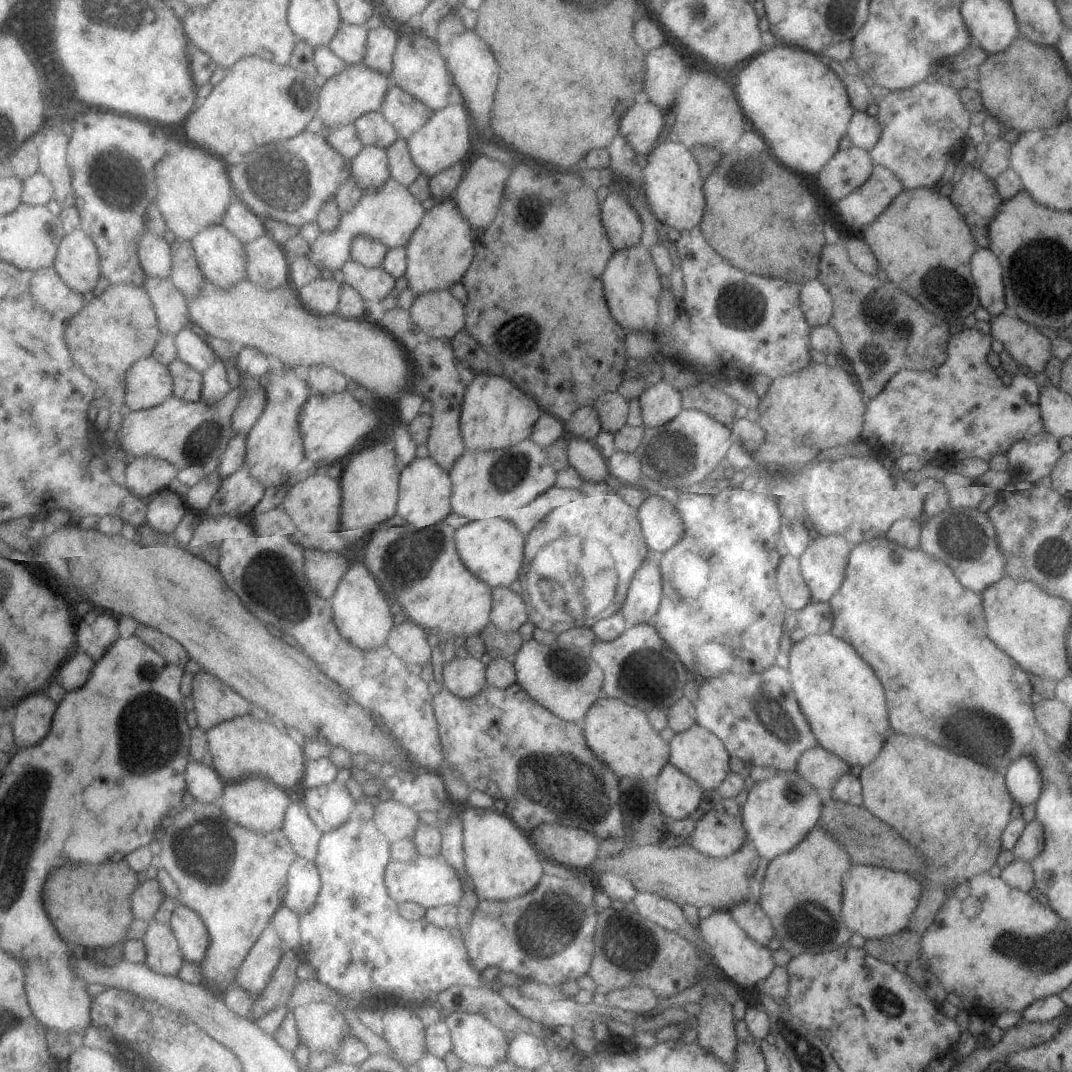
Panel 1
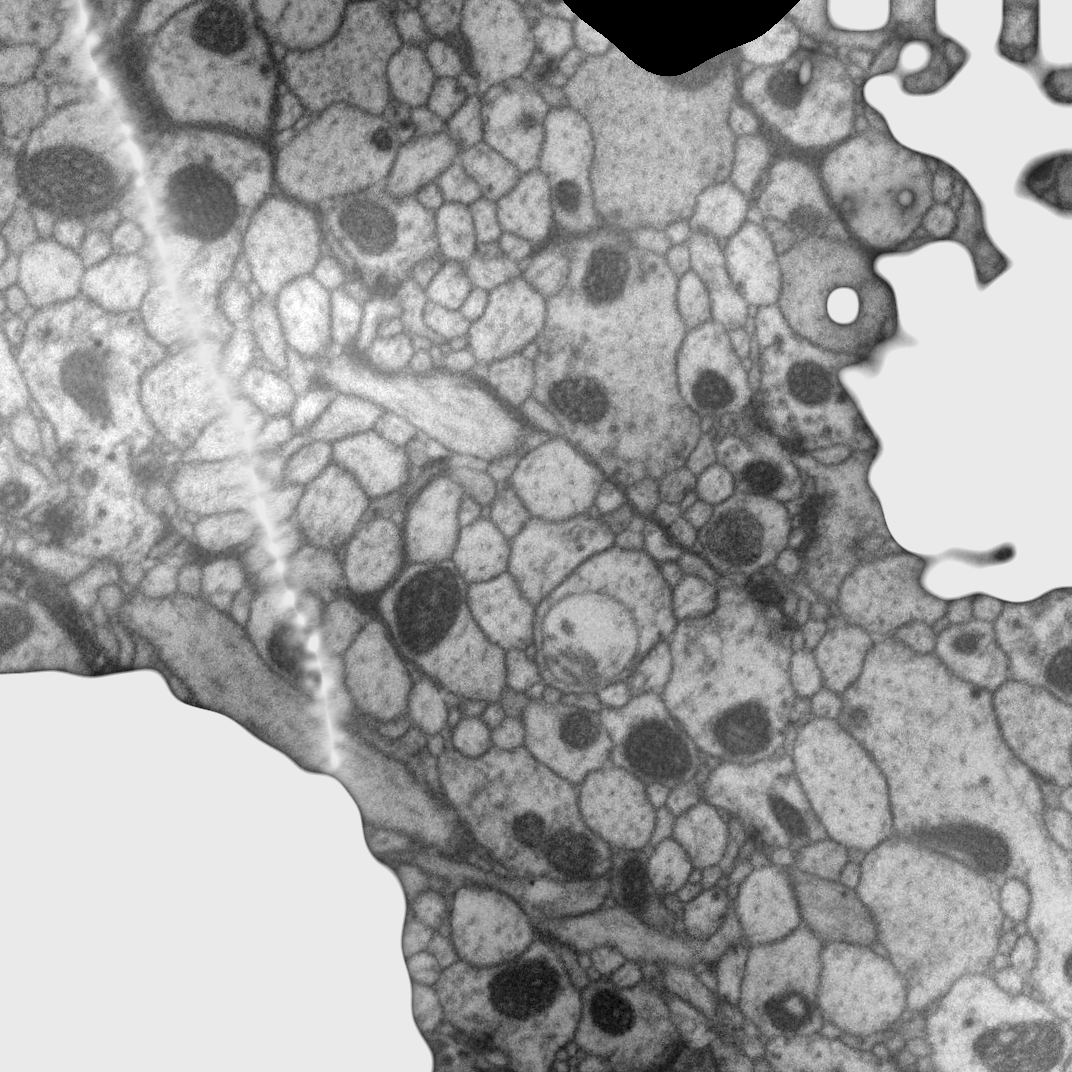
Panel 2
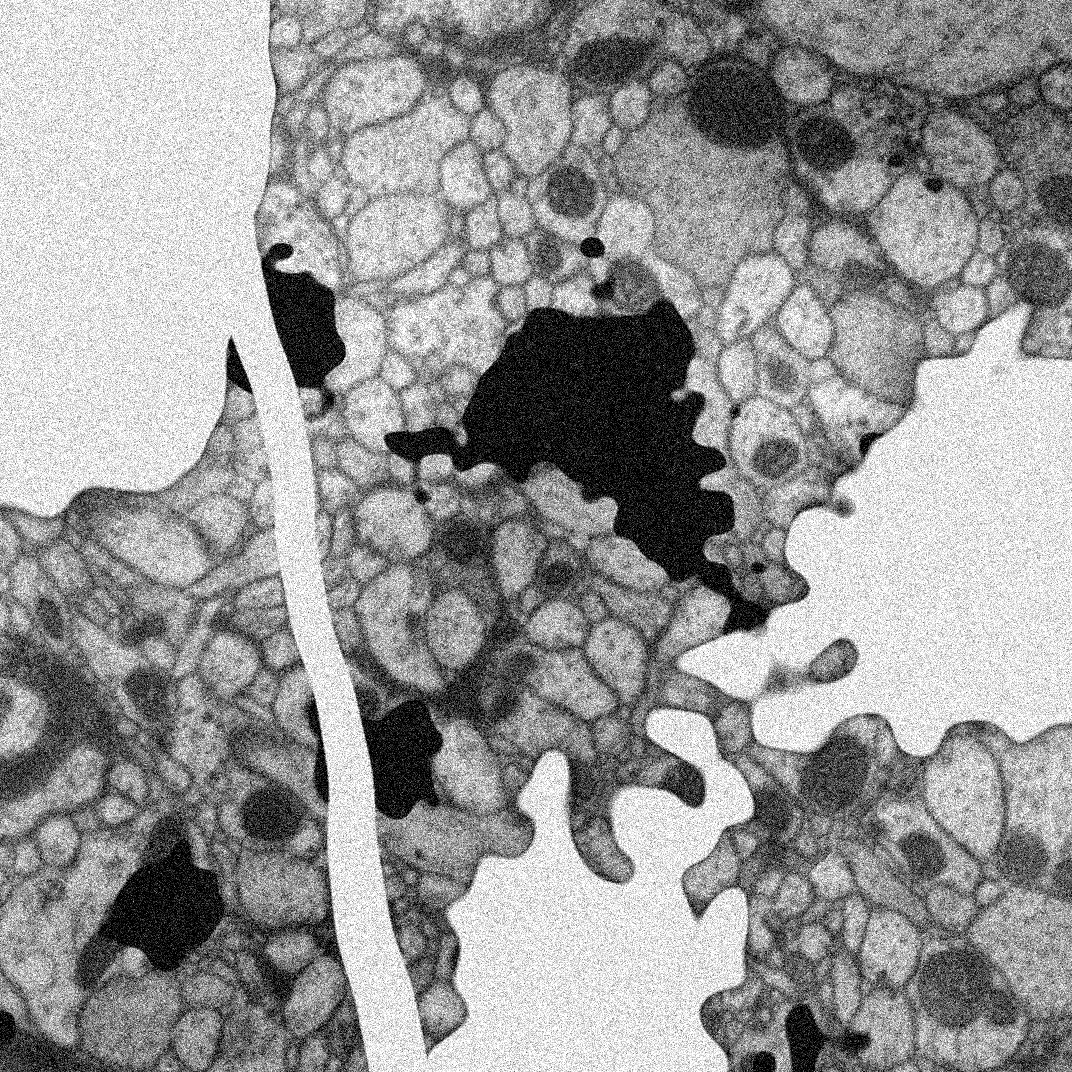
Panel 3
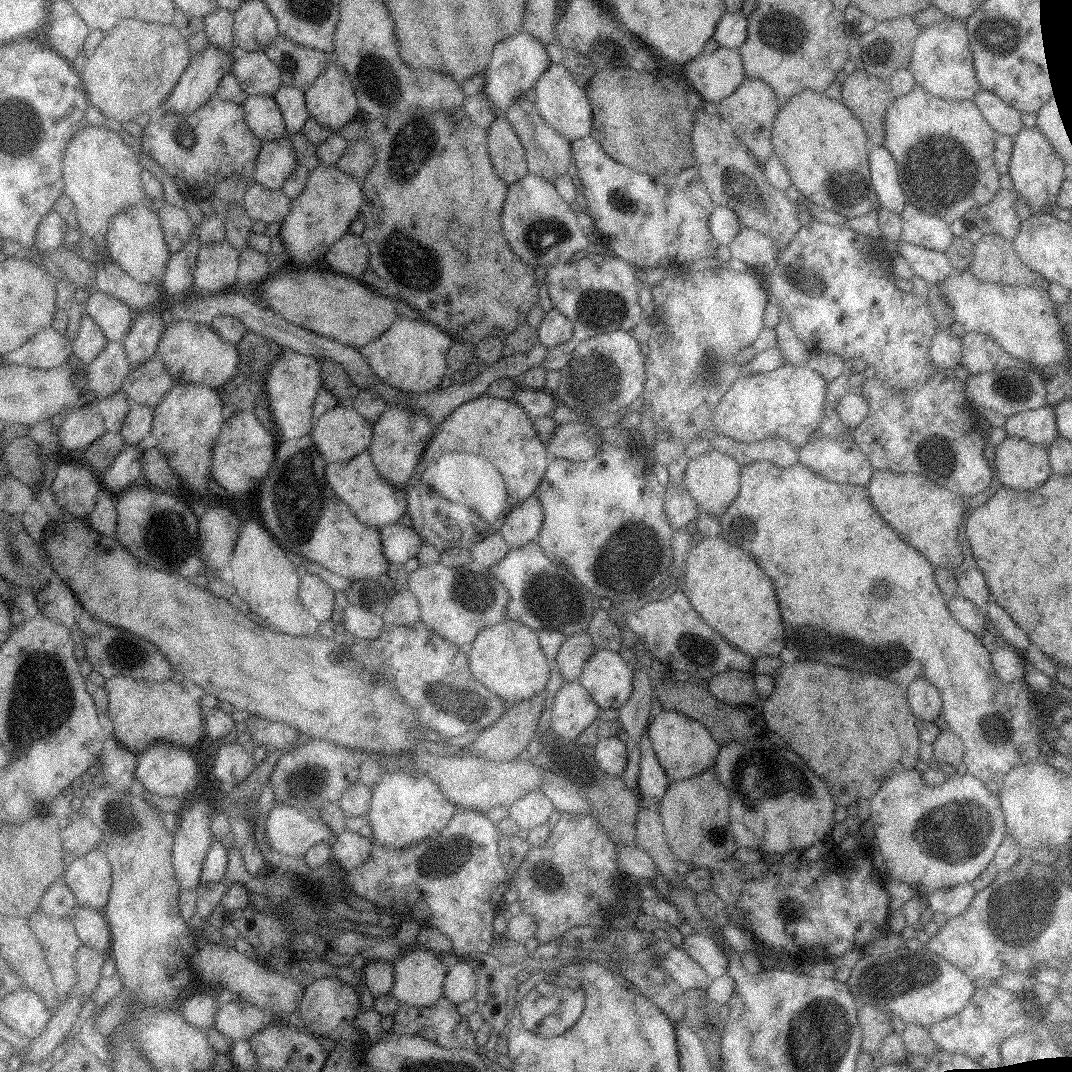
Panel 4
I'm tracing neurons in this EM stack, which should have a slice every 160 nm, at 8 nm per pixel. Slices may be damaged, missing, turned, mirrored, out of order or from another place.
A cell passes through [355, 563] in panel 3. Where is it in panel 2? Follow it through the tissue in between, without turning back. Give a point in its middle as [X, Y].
[307, 465]

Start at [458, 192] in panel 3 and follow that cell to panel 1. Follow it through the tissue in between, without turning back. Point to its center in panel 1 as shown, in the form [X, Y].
[313, 13]

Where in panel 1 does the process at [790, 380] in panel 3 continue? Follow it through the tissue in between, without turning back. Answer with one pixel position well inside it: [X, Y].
[626, 175]

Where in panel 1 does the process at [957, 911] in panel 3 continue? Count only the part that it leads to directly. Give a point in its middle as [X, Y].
[820, 770]

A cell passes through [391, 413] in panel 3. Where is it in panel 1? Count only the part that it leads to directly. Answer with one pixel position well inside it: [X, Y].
[221, 255]

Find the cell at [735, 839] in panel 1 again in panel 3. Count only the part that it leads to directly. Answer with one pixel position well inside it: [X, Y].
[815, 941]

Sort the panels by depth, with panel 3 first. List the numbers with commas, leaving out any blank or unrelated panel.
3, 4, 2, 1

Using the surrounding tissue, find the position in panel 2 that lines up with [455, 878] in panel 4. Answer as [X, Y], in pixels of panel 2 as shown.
[524, 1016]

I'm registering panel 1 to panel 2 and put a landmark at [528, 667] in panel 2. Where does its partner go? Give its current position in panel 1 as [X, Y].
[519, 610]

